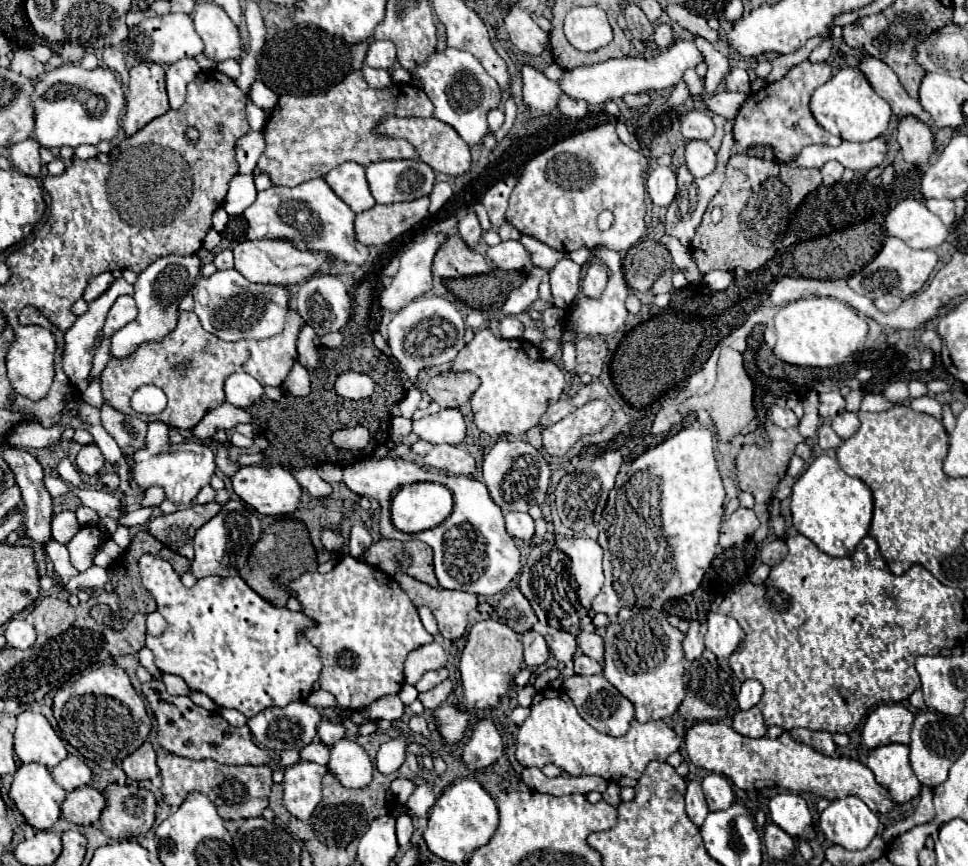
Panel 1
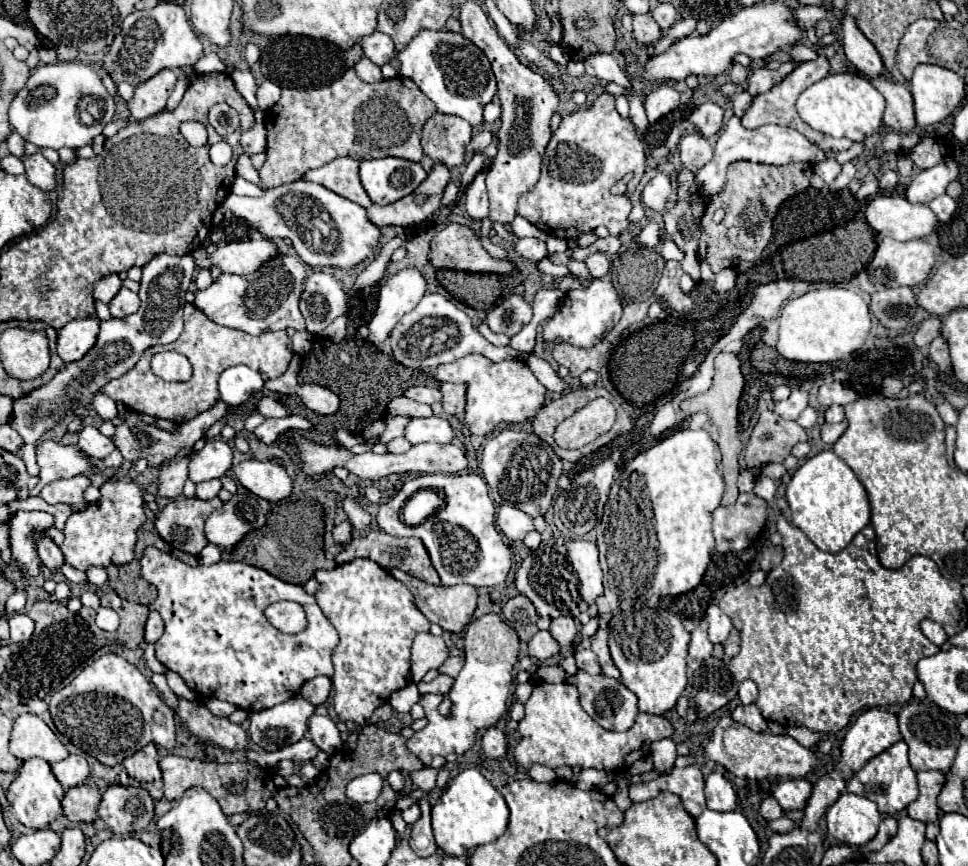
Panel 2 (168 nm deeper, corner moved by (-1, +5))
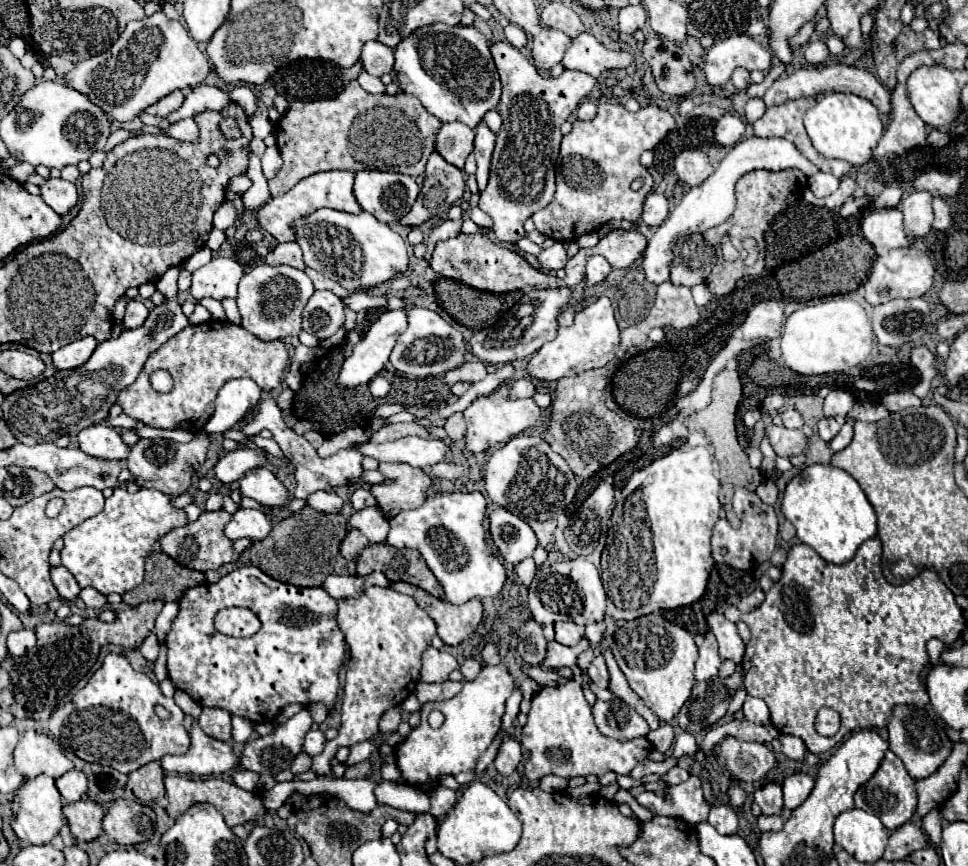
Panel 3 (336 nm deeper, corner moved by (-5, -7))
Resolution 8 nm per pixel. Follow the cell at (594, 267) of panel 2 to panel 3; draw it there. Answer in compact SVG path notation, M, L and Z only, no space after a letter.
M592 256L586 264L586 282L588 286L596 286L600 284L608 274L610 274L612 266L608 264L608 260L604 256Z

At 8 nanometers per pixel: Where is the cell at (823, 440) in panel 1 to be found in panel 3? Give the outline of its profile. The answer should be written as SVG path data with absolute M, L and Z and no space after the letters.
M846 420L844 422L844 426L842 426L842 430L834 436L834 440L830 442L830 448L834 450L834 452L840 452L840 450L844 450L848 444L850 444L850 440L852 440L852 420Z

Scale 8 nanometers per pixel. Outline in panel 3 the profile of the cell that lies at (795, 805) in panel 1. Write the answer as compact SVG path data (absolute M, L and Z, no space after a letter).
M796 772L796 774L790 774L784 778L782 782L782 790L784 790L784 806L794 810L798 808L812 792L814 788L814 780L808 776L808 774L802 774L802 772Z

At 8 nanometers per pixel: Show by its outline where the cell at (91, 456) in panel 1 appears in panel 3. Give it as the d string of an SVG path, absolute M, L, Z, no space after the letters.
M104 422L80 430L78 442L86 454L108 460L126 460L130 452L130 446L122 440L122 434Z

